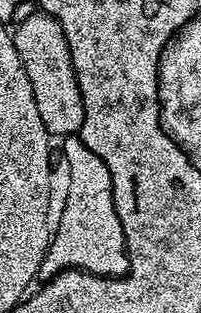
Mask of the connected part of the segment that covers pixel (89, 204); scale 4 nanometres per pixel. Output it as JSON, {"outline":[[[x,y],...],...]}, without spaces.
{"outline":[[[80,135],[66,136],[60,144],[65,168],[69,171],[69,185],[65,188],[61,217],[58,220],[56,217],[49,249],[37,271],[37,280],[50,280],[68,268],[78,268],[96,276],[124,276],[129,271],[129,255],[123,226],[111,198],[109,167],[95,150],[84,144]]]}

